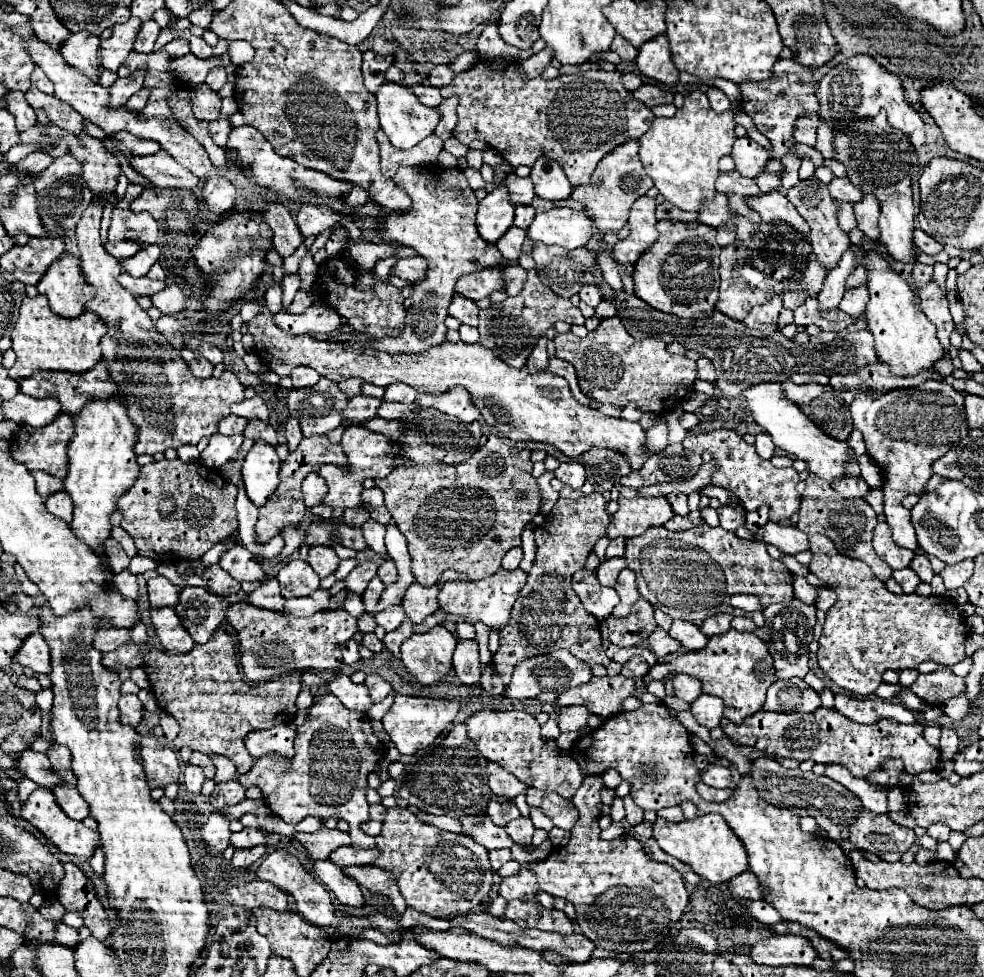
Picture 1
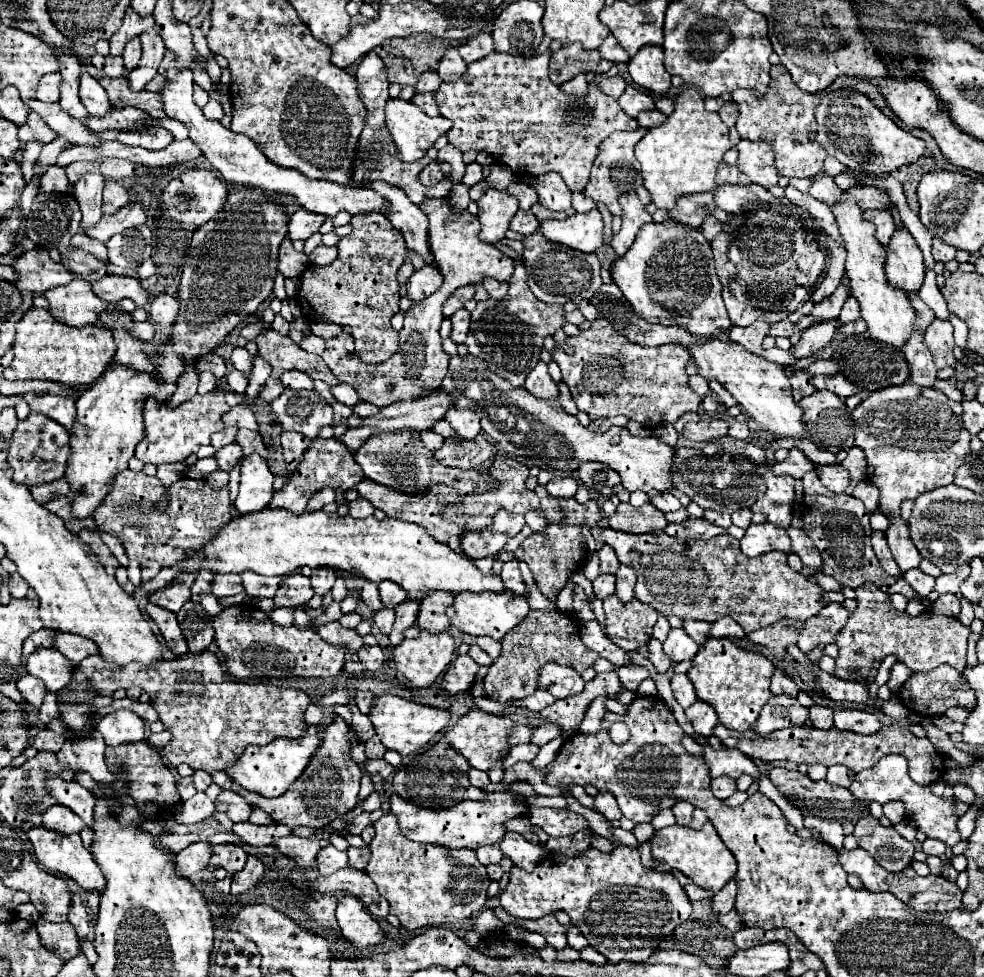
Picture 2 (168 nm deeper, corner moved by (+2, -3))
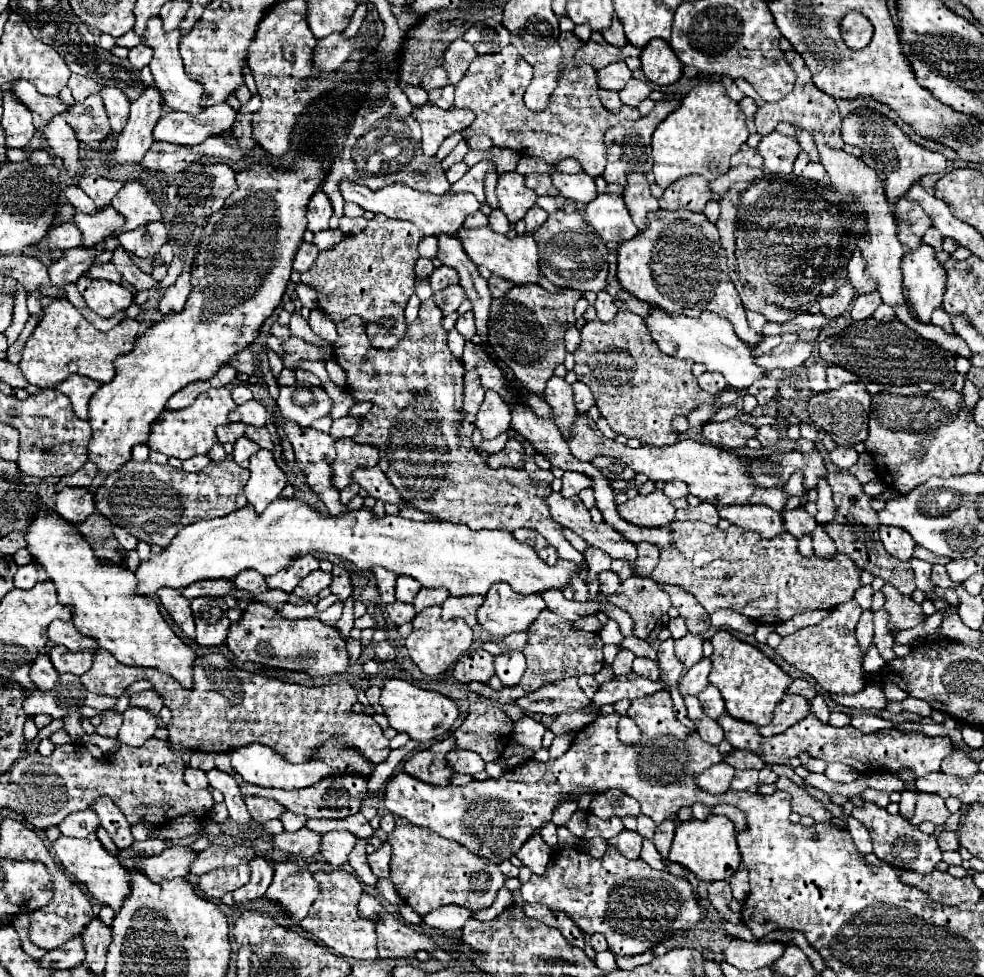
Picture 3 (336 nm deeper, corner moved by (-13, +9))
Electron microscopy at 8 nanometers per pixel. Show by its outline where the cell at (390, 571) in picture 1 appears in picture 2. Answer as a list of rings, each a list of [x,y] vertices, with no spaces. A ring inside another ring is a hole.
[[[390,579],[380,581],[378,589],[380,589],[380,599],[382,599],[384,607],[396,607],[398,603],[408,599],[408,593],[402,587],[396,587],[396,583],[392,583]]]

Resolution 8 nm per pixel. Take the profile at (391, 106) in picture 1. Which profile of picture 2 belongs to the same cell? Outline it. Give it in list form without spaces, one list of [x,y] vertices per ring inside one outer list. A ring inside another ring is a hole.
[[[388,99],[386,127],[396,143],[400,159],[410,163],[420,159],[442,133],[448,133],[452,123],[444,117],[428,117],[412,101]]]

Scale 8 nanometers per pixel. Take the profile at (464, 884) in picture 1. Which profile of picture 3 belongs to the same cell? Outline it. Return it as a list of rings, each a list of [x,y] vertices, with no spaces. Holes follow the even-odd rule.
[[[401,817],[397,819],[393,833],[389,833],[389,843],[393,847],[391,881],[395,883],[401,899],[421,917],[443,905],[459,905],[471,911],[487,909],[493,905],[499,889],[507,881],[507,877],[499,871],[499,865],[473,855],[467,847],[443,839],[429,829],[411,825]]]

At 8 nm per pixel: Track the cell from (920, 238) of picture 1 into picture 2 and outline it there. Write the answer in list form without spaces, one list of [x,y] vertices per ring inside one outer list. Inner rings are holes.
[[[934,239],[934,241],[932,241],[932,255],[934,255],[934,259],[936,259],[936,261],[948,263],[948,261],[952,261],[952,259],[954,259],[956,249],[954,249],[954,247],[950,247],[950,245],[946,245],[946,243],[944,243],[944,241],[940,241],[940,239]]]

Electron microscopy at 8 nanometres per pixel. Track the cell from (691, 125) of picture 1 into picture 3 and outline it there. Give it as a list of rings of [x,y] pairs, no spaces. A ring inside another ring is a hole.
[[[701,83],[693,87],[681,101],[679,109],[675,109],[665,121],[659,123],[659,127],[653,133],[653,175],[655,183],[659,183],[663,189],[667,189],[673,181],[685,175],[701,175],[707,181],[713,181],[717,175],[723,175],[729,171],[729,159],[733,153],[739,151],[739,147],[747,141],[749,131],[745,125],[745,113],[739,109],[739,105],[727,95],[723,83]]]

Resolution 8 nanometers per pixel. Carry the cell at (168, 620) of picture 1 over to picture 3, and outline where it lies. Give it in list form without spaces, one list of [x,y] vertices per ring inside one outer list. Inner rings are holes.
[[[159,589],[157,597],[161,599],[163,607],[169,611],[169,615],[173,617],[173,621],[183,629],[183,633],[193,639],[195,637],[195,623],[193,623],[189,601],[181,595],[181,591]]]

